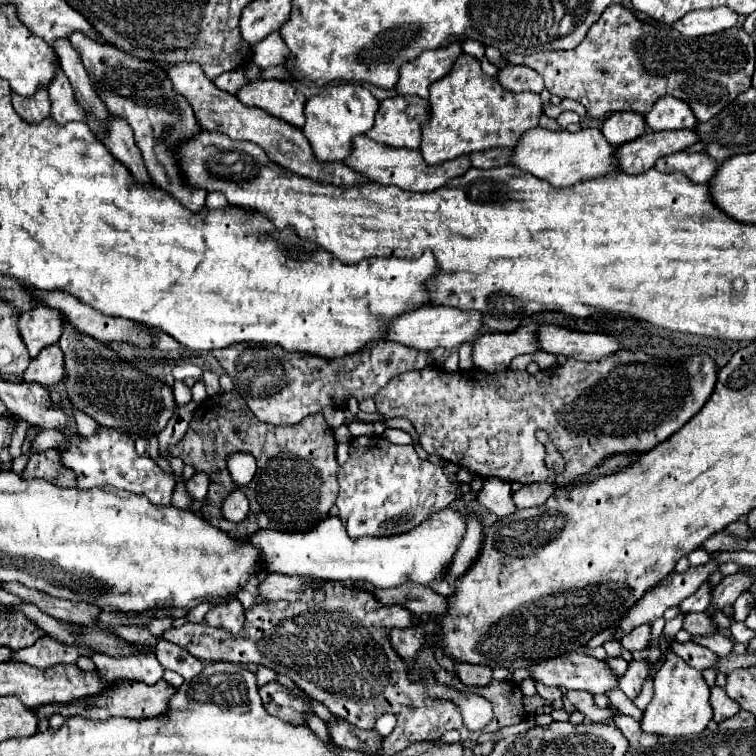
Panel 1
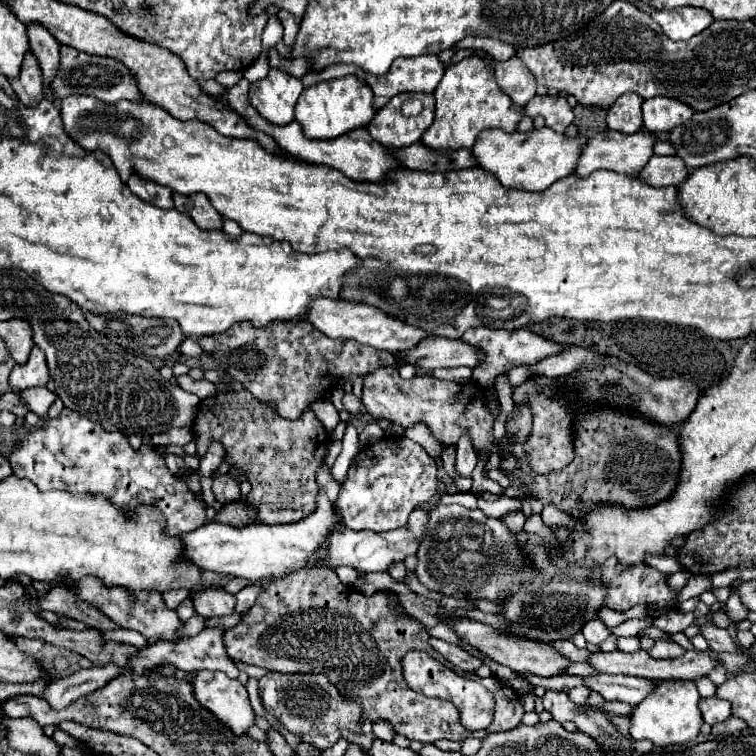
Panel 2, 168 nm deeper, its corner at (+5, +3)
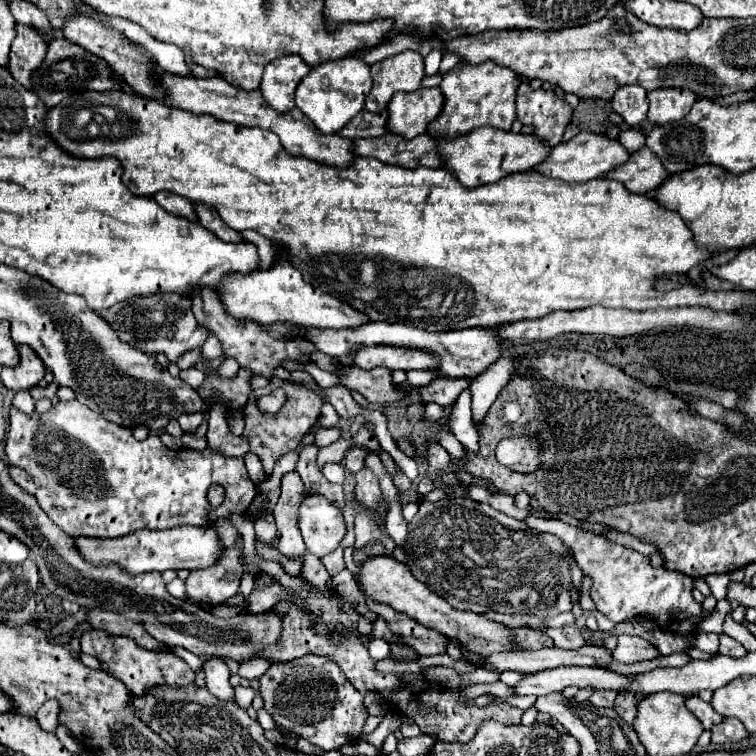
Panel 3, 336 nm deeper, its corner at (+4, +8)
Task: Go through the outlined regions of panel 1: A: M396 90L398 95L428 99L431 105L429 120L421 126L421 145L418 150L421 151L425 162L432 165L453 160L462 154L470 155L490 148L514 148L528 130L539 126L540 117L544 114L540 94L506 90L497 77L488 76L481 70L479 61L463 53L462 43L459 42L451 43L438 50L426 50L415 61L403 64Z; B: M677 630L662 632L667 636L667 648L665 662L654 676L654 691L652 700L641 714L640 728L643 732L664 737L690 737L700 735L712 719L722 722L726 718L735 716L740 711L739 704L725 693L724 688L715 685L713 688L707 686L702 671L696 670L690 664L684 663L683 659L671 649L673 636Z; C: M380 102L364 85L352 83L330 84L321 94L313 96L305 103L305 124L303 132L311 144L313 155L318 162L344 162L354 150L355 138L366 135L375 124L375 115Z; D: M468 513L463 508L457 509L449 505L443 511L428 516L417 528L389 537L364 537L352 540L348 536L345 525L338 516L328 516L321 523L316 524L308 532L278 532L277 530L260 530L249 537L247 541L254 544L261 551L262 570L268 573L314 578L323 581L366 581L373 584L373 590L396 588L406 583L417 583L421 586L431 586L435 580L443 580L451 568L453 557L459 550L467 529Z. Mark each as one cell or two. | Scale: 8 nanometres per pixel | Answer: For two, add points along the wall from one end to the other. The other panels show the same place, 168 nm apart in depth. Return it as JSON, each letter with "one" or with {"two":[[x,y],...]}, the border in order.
{"A":{"two":[[462,52],[454,61],[451,69],[428,87],[428,98]]},"B":{"two":[[710,688],[709,704],[714,718]]},"C":"one","D":"one"}

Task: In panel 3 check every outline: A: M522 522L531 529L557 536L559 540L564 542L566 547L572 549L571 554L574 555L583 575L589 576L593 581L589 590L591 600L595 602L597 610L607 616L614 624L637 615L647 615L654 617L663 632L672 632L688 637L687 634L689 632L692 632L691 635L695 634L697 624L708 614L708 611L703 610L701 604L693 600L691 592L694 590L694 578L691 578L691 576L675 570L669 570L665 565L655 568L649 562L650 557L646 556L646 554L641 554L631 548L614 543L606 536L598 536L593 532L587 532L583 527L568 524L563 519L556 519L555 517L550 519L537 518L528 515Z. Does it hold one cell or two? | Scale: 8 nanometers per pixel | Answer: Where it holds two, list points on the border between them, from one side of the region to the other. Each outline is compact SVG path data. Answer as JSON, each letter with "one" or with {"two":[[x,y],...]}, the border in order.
{"A":"one"}

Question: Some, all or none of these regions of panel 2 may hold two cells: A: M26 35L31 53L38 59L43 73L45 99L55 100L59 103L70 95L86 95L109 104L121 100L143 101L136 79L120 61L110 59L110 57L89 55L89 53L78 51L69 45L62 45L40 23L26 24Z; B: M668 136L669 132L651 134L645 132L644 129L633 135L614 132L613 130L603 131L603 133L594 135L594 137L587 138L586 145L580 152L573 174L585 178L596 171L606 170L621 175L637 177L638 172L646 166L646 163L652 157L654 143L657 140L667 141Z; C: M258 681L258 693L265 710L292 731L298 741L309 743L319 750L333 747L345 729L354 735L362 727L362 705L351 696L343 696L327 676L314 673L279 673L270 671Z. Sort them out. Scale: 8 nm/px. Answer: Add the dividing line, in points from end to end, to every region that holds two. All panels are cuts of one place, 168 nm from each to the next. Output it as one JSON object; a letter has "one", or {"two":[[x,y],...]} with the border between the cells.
{"A":{"two":[[61,44],[59,46],[57,69],[48,84],[48,89],[53,99]]},"B":"one","C":"one"}

